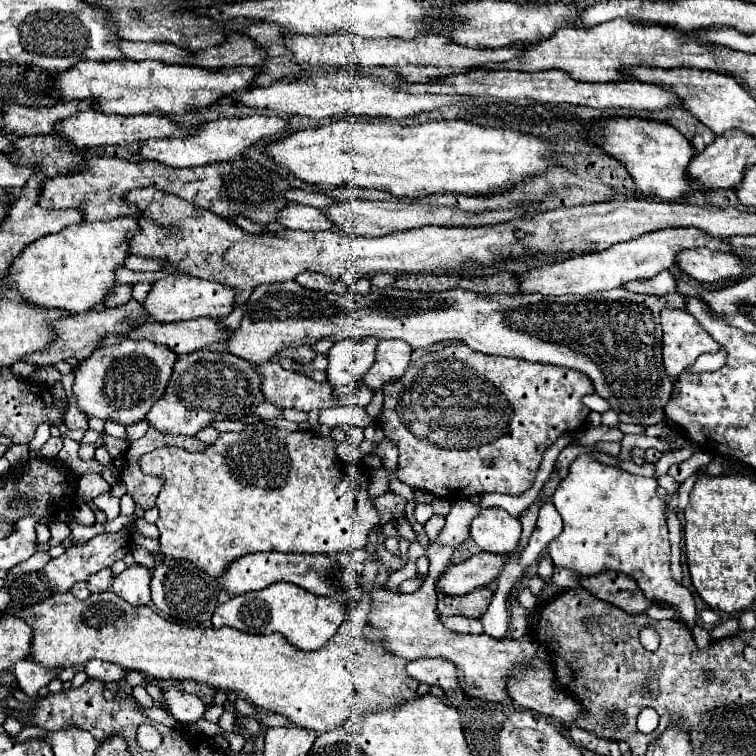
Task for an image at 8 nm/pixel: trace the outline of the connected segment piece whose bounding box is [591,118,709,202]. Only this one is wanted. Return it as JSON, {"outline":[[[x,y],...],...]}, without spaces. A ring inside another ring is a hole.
{"outline":[[[609,118],[607,122],[597,124],[591,130],[591,140],[595,140],[595,144],[599,144],[609,156],[623,162],[637,188],[649,198],[679,202],[689,198],[697,190],[709,192],[707,188],[703,188],[703,184],[699,186],[699,182],[687,174],[687,166],[695,156],[691,142],[667,124],[641,118]]]}

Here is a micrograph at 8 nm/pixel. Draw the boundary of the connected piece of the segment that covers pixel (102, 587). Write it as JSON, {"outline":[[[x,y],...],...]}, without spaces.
{"outline":[[[103,568],[101,572],[97,572],[97,574],[93,574],[93,576],[89,576],[89,580],[87,580],[87,588],[91,590],[91,592],[105,592],[105,590],[111,590],[111,584],[113,584],[113,572],[111,572],[111,568]]]}

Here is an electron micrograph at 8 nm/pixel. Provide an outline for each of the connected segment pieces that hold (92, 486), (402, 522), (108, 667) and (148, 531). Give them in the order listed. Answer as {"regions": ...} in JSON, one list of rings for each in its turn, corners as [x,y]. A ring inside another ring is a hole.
{"regions":[[[[83,474],[77,482],[77,494],[83,502],[93,502],[97,496],[109,492],[111,486],[99,474]]],[[[397,518],[397,520],[395,520],[395,528],[397,528],[397,532],[399,532],[403,538],[407,538],[409,542],[417,542],[417,532],[415,532],[413,526],[407,522],[407,518]]],[[[89,660],[85,664],[85,674],[89,678],[101,680],[101,682],[119,682],[121,678],[125,678],[125,670],[119,668],[117,664],[111,662],[103,662],[103,660]]],[[[139,518],[134,522],[134,525],[143,535],[159,539],[159,531],[155,524],[148,523],[144,518]]]]}

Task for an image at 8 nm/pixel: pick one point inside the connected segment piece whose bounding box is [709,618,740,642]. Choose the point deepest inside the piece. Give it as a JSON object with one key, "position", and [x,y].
{"position":[730,627]}

